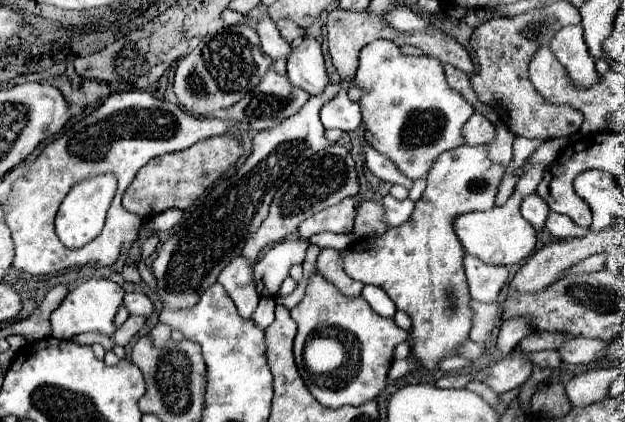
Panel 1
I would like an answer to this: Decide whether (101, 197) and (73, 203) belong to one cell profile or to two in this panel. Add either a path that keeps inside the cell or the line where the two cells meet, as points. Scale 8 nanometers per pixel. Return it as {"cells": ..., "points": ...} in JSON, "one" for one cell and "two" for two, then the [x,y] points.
{"cells":"one","points":[[87,204]]}

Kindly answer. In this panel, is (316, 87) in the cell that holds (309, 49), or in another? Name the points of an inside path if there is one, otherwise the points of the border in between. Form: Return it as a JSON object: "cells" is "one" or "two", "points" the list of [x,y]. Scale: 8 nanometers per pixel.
{"cells":"one","points":[[312,68]]}

